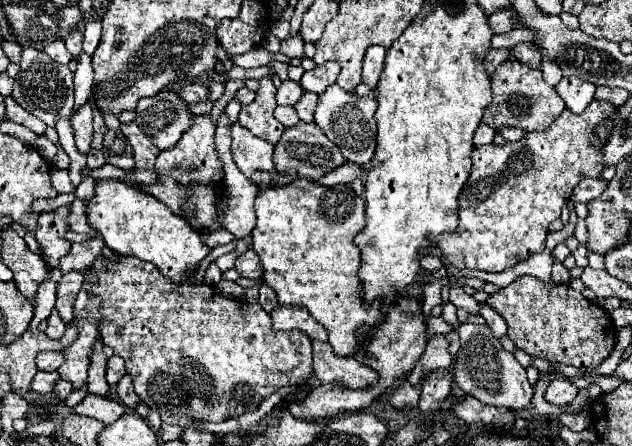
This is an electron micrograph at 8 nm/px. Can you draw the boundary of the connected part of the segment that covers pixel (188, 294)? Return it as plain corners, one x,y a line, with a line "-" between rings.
98,256
90,272
96,284
88,294
100,298
100,336
114,354
124,358
140,400
158,410
166,424
186,428
190,420
224,422
256,410
274,390
304,384
312,376
312,340
300,330
272,330
272,320
260,304
224,298
216,286
208,286
194,276
172,284
152,264
134,256
118,256
118,260

